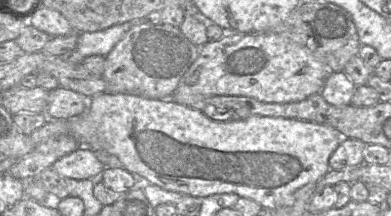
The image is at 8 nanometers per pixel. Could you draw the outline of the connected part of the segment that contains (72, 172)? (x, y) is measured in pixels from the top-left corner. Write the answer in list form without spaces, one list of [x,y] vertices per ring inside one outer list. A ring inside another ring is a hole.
[[[79,147],[58,159],[52,168],[64,178],[89,179],[102,173],[105,165],[90,148]]]

